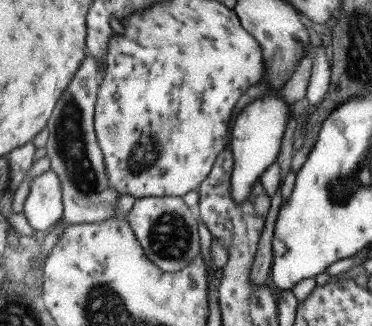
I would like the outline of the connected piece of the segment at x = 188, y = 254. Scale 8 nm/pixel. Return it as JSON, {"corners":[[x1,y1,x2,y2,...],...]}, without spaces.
{"corners":[[140,197,135,198,125,219,140,243,142,253,159,269,173,273,185,269,200,255,197,217,185,205,182,197]]}

